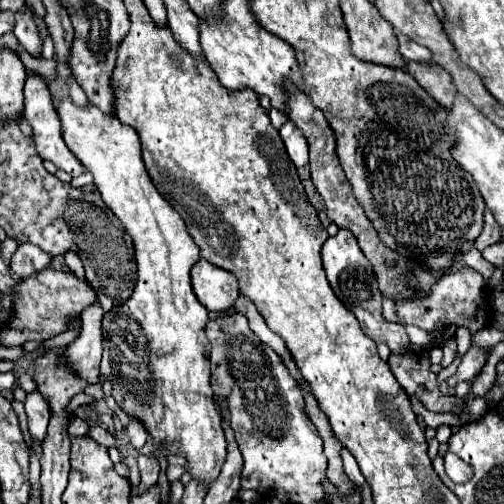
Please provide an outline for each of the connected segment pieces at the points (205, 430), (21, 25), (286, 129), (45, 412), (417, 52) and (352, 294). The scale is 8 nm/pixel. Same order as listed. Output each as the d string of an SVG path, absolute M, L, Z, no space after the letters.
M65 97L57 103L57 113L61 119L63 139L73 155L87 167L95 177L95 187L99 189L105 205L117 215L125 231L131 235L135 245L137 261L137 283L133 295L113 307L103 315L103 361L101 377L111 383L111 395L117 401L117 407L129 417L135 417L149 437L157 453L167 455L173 443L179 443L177 453L187 459L185 471L195 481L203 481L207 487L219 477L221 465L227 455L227 441L221 427L221 417L213 403L213 391L209 385L209 339L205 337L205 325L209 321L209 311L197 301L189 271L199 259L199 249L189 237L185 221L181 215L165 201L165 197L155 189L141 157L141 141L133 127L123 125L117 117L101 113L95 105L79 107L71 97Z
M25 5L17 11L17 25L13 29L15 37L19 39L19 43L25 47L25 51L33 57L41 57L43 51L43 37L39 35L39 29L35 25L33 13L31 9Z
M287 121L287 123L279 129L279 133L281 133L281 139L283 139L283 143L285 143L285 149L287 149L289 157L291 157L291 161L295 163L295 167L299 169L299 167L307 165L307 161L309 161L307 141L305 141L303 133L293 125L293 121Z
M33 391L33 393L27 395L25 413L27 413L27 419L29 419L29 433L35 439L41 441L47 433L47 425L49 425L49 419L51 419L49 401L45 397L41 397L41 393Z
M403 37L403 41L399 41L399 53L403 55L405 61L415 61L415 63L423 63L423 65L433 65L433 53L429 49L425 49L423 45L411 41L409 37Z
M339 229L339 233L335 237L329 237L323 243L321 259L323 259L323 267L325 267L325 273L327 273L327 279L331 283L333 293L359 319L363 333L367 337L371 337L373 341L377 341L377 343L387 343L391 351L403 353L403 349L409 345L409 337L407 337L403 325L389 323L389 321L383 319L381 293L377 289L375 273L373 273L369 261L365 259L365 255L361 253L361 249L359 249L357 239L353 237L353 233L347 231L347 229Z

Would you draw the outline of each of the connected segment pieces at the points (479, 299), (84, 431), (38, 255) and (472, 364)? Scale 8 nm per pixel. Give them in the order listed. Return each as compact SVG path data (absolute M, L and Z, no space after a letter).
M465 267L461 271L453 271L453 273L443 275L437 281L437 285L433 285L429 297L397 303L397 315L403 325L417 325L425 331L433 329L435 323L445 321L449 325L453 325L453 323L465 325L465 327L469 327L471 333L475 333L489 323L489 297L485 295L483 287L485 287L483 277L475 269Z
M75 417L68 426L68 433L73 436L87 435L90 427L87 421Z
M23 243L11 257L11 269L19 279L25 279L25 277L45 271L51 265L51 261L53 261L51 253L43 251L41 247L33 243Z
M471 347L463 357L461 357L461 363L457 367L457 373L453 377L447 379L447 383L451 387L455 387L459 381L467 381L467 379L473 379L481 367L485 365L485 355L483 355L483 349L477 349L477 347Z

